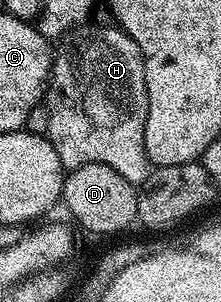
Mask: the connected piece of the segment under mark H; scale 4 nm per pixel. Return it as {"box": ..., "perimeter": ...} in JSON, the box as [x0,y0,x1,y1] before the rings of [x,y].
{"box":[44,25,152,185],"perimeter":[[[83,25],[62,36],[56,47],[54,70],[50,73],[44,106],[48,113],[46,135],[56,149],[63,168],[73,169],[90,162],[111,166],[120,176],[141,185],[150,176],[152,164],[144,145],[148,117],[148,89],[144,81],[144,61],[136,41],[117,26]]]}

